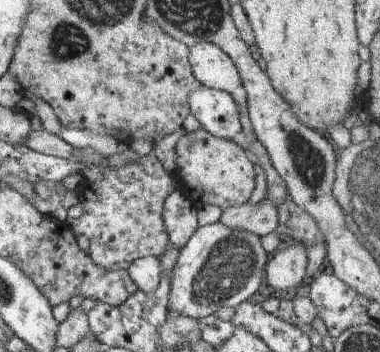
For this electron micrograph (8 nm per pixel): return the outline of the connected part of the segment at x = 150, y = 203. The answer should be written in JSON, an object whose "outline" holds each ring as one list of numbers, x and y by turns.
{"outline":[[154,154,140,157,136,162,121,168,100,167,103,169,102,179,89,183,92,201,82,203,82,216,66,221,67,225,71,227,71,233,75,236,82,234,84,237,88,237,91,245,90,259,106,271,128,271,129,265,138,258,160,257,170,243,162,214,166,198,174,191,172,187,174,174,168,174]]}

